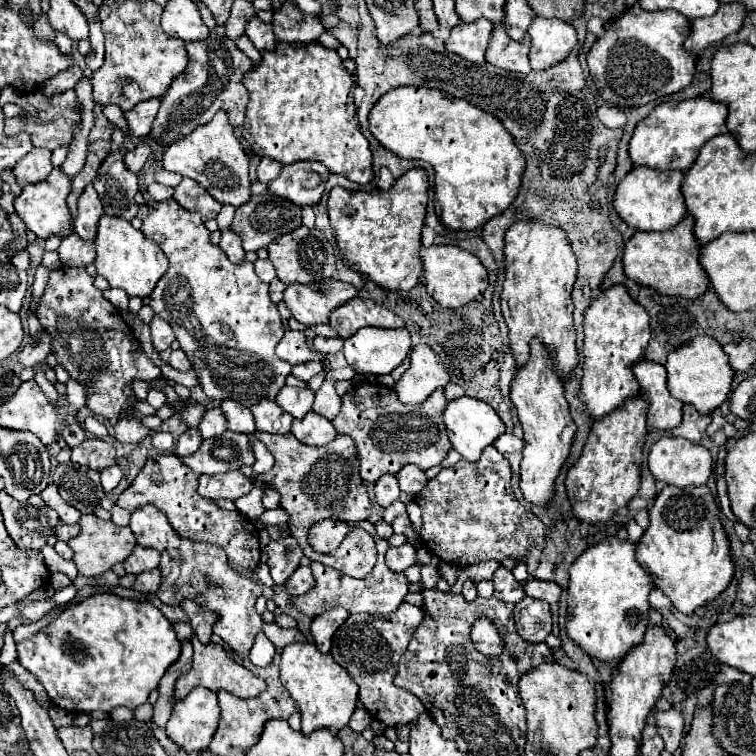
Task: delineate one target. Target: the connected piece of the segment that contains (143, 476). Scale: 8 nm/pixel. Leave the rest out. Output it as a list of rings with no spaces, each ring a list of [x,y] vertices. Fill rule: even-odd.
[[[157,454],[147,458],[143,470],[137,474],[133,484],[127,490],[123,490],[117,498],[117,506],[131,512],[145,504],[153,504],[161,512],[165,512],[169,524],[179,536],[197,540],[197,542],[219,544],[225,550],[231,566],[243,566],[249,570],[257,568],[259,554],[261,554],[257,526],[245,514],[237,510],[235,512],[221,510],[211,500],[199,496],[197,476],[175,454]]]

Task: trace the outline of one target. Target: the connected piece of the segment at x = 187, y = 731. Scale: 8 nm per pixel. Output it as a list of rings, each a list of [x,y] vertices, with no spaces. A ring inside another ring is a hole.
[[[193,688],[187,698],[183,698],[181,702],[177,702],[173,706],[173,712],[171,712],[171,718],[167,720],[167,736],[177,744],[181,746],[183,750],[187,752],[201,752],[209,746],[215,730],[217,730],[217,724],[219,724],[219,704],[217,704],[217,694],[211,692],[211,690],[205,690],[205,688]]]

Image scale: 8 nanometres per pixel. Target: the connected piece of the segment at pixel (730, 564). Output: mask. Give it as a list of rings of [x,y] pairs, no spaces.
[[[665,486],[649,508],[649,522],[649,528],[637,542],[637,562],[649,570],[655,586],[671,598],[679,612],[691,614],[731,584],[735,562],[709,486]]]

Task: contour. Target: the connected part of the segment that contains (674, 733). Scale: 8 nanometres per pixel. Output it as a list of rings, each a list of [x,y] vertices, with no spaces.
[[[671,708],[667,712],[655,712],[655,726],[665,742],[665,750],[675,752],[681,744],[681,736],[683,736],[683,728],[685,728],[683,712],[677,712],[675,708]]]

